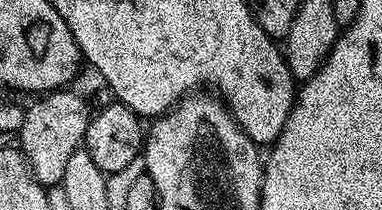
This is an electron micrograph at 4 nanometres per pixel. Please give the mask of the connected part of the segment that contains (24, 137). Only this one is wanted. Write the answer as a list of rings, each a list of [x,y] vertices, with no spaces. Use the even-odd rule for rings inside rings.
[[[68,88],[51,91],[33,102],[36,103],[25,109],[24,120],[18,137],[18,146],[21,153],[27,159],[32,174],[38,179],[40,184],[46,188],[57,187],[61,185],[64,170],[66,170],[66,163],[68,163],[70,156],[83,143],[82,131],[87,126],[90,110],[86,108],[85,102],[87,101],[85,97]]]

